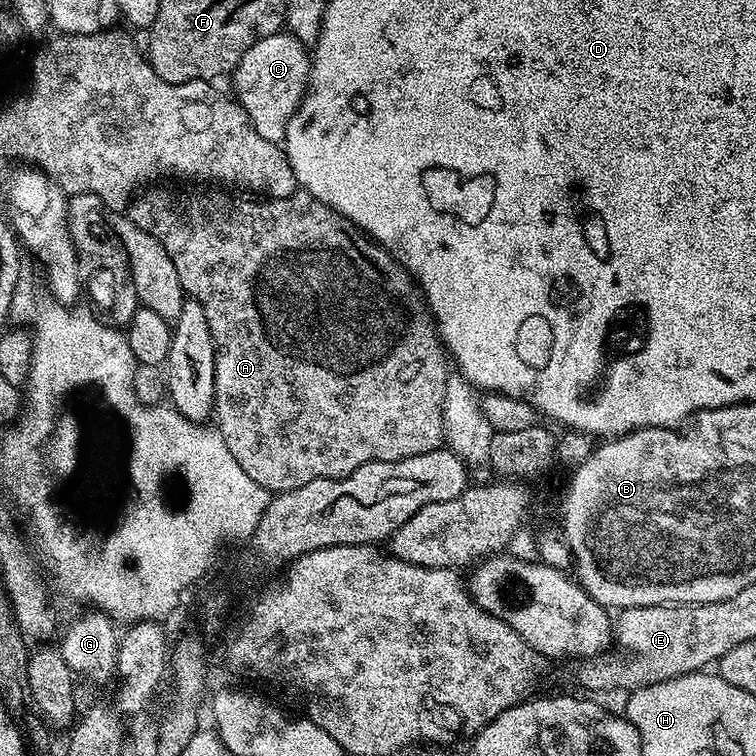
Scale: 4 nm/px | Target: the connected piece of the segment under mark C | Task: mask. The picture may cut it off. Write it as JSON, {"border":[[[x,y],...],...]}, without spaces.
{"border":[[[281,30],[272,36],[262,38],[242,54],[242,62],[238,62],[235,72],[231,73],[232,88],[236,91],[234,100],[237,105],[248,116],[248,121],[270,142],[280,144],[286,134],[286,126],[290,118],[298,110],[298,106],[304,101],[304,93],[308,91],[312,79],[312,56],[309,49],[305,47],[298,37]]]}

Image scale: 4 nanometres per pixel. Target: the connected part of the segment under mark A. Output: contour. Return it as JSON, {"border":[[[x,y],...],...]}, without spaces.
{"border":[[[298,190],[292,196],[277,200],[244,199],[248,200],[235,200],[232,196],[216,196],[211,200],[208,196],[183,196],[180,192],[148,192],[145,196],[137,195],[126,209],[127,216],[138,227],[146,230],[154,238],[158,238],[158,242],[166,250],[166,254],[170,254],[170,262],[174,262],[174,270],[178,270],[178,282],[182,282],[185,293],[191,299],[197,300],[202,306],[202,310],[206,310],[206,322],[210,322],[210,338],[214,338],[214,386],[216,387],[214,421],[216,420],[217,424],[215,427],[226,442],[230,454],[234,454],[238,466],[242,466],[242,470],[246,470],[246,474],[250,474],[250,478],[254,478],[254,482],[258,482],[258,486],[262,486],[269,494],[279,494],[294,490],[298,486],[306,486],[306,482],[314,482],[318,478],[337,480],[343,476],[349,476],[351,472],[358,470],[358,466],[366,466],[375,460],[394,462],[402,458],[414,458],[418,454],[437,451],[444,444],[444,395],[446,394],[446,382],[450,375],[450,369],[448,369],[448,364],[450,368],[450,357],[444,343],[440,341],[436,321],[433,320],[432,314],[428,310],[423,292],[412,279],[412,273],[407,272],[385,248],[381,248],[379,244],[369,239],[352,221],[347,220],[344,216],[339,216],[334,209],[318,202],[318,198],[314,198],[308,192]]]}

